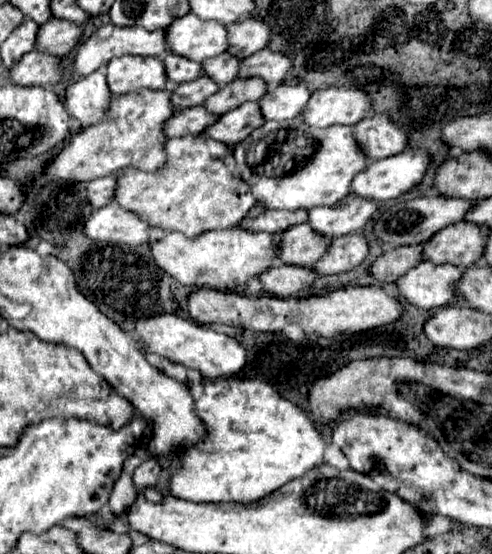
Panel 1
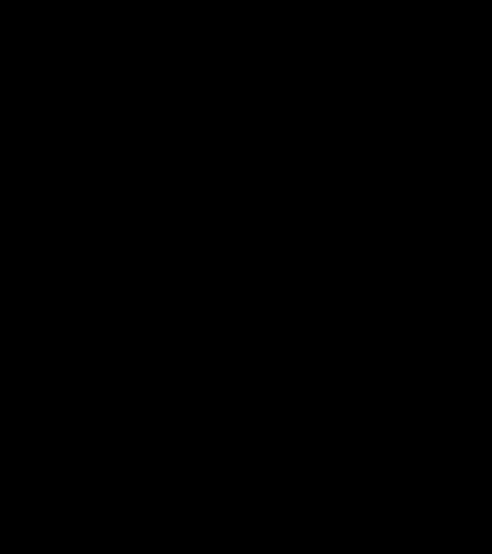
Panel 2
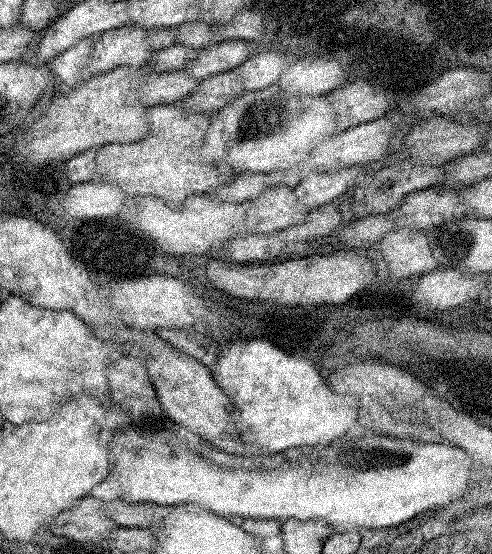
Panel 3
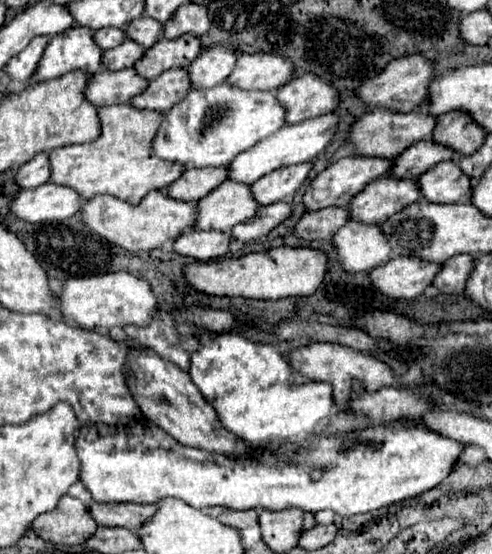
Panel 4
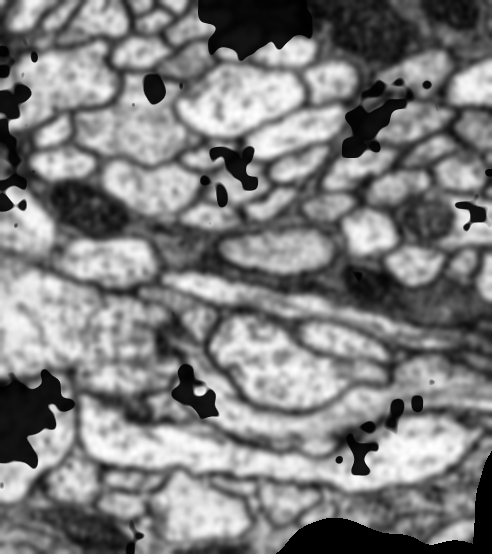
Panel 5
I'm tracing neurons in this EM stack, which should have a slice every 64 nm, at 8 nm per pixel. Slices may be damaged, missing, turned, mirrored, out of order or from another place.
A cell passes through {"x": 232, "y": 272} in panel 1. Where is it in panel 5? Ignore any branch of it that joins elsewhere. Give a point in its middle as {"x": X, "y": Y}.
{"x": 160, "y": 191}

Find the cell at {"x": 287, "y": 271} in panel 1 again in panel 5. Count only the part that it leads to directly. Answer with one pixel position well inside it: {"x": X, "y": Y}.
{"x": 201, "y": 216}

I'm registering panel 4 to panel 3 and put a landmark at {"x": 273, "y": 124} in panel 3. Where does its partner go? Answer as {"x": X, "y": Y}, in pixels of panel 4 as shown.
{"x": 233, "y": 117}

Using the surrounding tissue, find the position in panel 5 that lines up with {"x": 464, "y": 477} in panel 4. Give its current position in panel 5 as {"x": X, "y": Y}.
{"x": 467, "y": 467}

